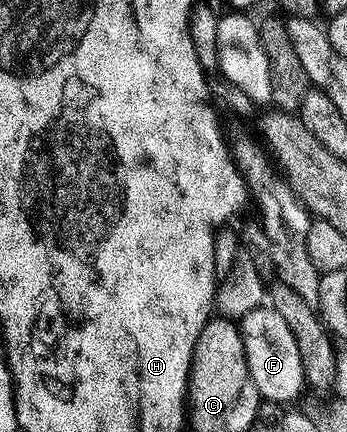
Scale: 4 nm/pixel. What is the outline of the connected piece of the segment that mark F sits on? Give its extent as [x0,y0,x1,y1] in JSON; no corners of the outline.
[239,305,306,405]

